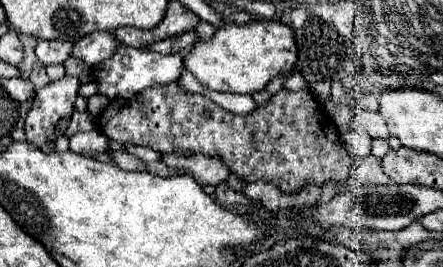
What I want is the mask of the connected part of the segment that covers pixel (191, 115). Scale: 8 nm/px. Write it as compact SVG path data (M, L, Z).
M177 82L165 84L165 86L153 86L149 90L143 90L141 94L133 96L131 100L113 100L99 116L99 126L107 138L113 138L117 142L131 142L137 146L153 148L161 154L171 152L195 152L219 158L227 164L227 168L239 176L243 182L269 182L275 188L279 188L285 194L293 194L301 190L301 186L309 184L323 184L327 180L341 182L349 178L351 172L351 158L345 150L345 146L339 140L339 134L335 134L331 122L321 116L321 104L313 98L311 90L279 90L269 98L265 106L257 106L251 114L239 116L233 114L219 104L215 104L211 98L203 94L191 94L185 92Z

